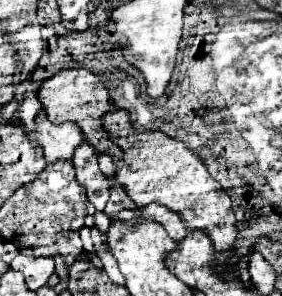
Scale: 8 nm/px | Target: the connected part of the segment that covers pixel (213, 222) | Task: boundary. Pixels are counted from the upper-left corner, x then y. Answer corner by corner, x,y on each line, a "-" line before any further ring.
144,131
134,135
134,145
124,151
124,159
114,159
118,171
116,179
122,183
128,197
146,207
156,201
176,211
188,231
204,231
216,253
234,253
236,249
236,217
232,203
222,185
212,179
200,157
184,147
184,143
170,139
162,131

